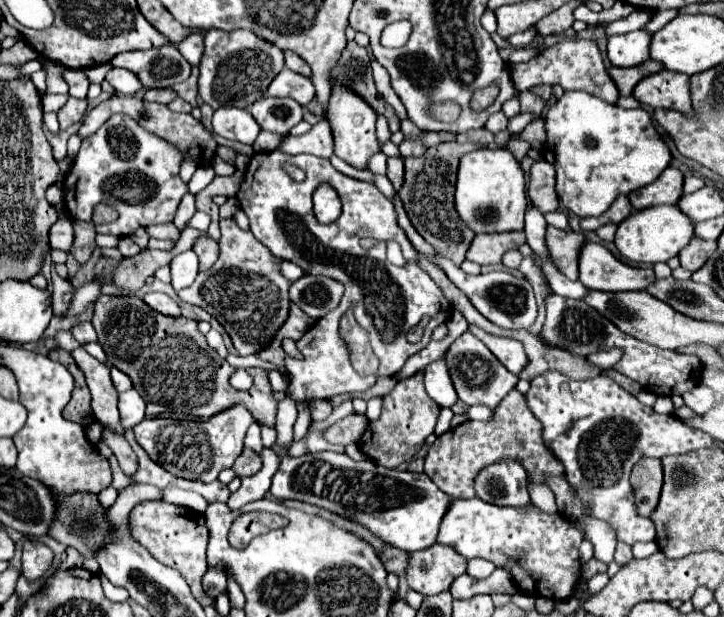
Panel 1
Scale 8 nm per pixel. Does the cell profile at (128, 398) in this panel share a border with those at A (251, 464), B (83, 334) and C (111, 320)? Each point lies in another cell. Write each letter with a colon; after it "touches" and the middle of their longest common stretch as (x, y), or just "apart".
A: apart
B: apart
C: touches (142, 398)

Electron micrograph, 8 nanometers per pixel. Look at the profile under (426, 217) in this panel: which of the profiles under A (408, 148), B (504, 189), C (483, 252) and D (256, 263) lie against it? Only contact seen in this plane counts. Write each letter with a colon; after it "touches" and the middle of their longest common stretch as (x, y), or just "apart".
A: touches (417, 156)
B: touches (453, 199)
C: touches (469, 246)
D: apart

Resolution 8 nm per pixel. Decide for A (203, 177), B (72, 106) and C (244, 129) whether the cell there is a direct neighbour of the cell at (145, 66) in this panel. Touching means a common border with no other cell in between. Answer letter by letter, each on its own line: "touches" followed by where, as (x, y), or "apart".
A: apart
B: apart
C: apart

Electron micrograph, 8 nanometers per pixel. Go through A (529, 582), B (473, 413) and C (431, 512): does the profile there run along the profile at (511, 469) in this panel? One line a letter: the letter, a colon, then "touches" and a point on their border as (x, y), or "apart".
A: touches (502, 505)
B: apart
C: apart

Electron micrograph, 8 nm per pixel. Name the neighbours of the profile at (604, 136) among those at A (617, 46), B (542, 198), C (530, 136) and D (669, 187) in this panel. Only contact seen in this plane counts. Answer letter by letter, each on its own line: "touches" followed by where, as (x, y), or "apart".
A: apart
B: touches (555, 177)
C: touches (545, 132)
D: touches (649, 182)

